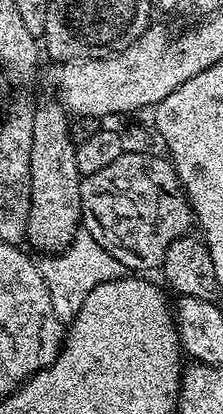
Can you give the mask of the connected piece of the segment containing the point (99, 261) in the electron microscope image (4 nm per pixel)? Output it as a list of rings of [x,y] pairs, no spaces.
[[[81,230],[65,251],[48,253],[39,260],[38,266],[46,281],[46,289],[50,289],[50,301],[54,304],[54,313],[61,321],[71,321],[82,309],[82,301],[100,283],[111,279],[125,278],[126,268],[120,264],[118,257],[110,257],[90,233]]]

